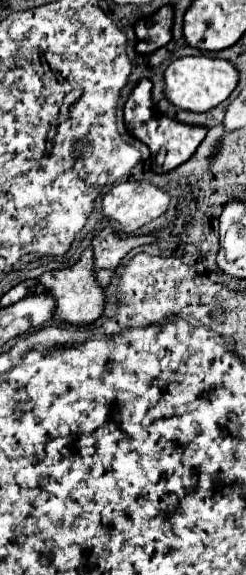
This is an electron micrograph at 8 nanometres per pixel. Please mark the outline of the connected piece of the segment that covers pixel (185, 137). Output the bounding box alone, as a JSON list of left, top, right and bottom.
[123,79,207,173]

